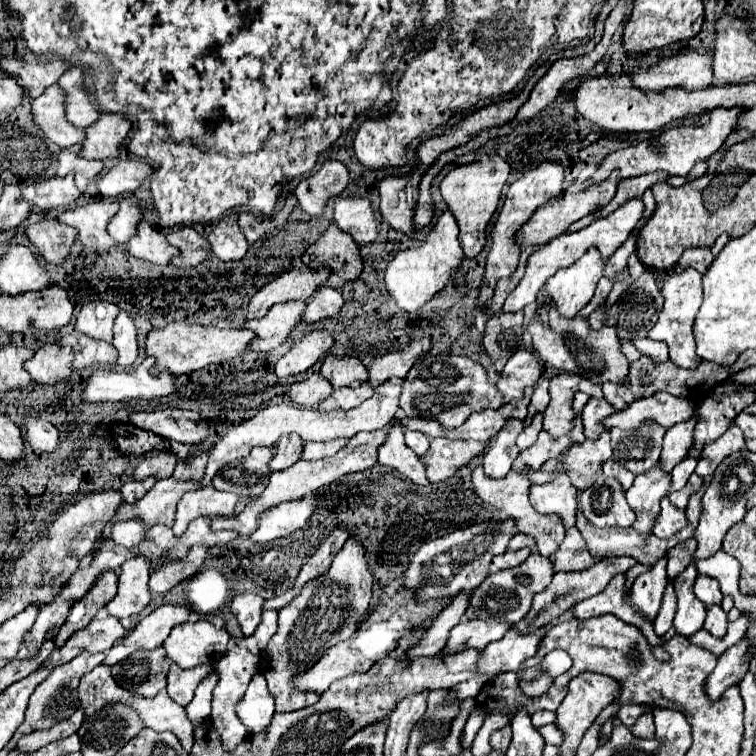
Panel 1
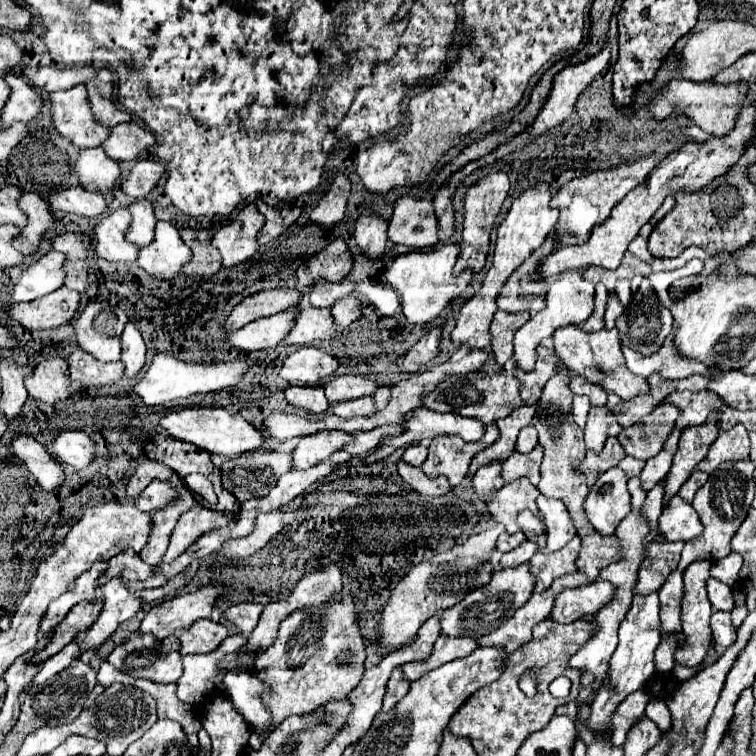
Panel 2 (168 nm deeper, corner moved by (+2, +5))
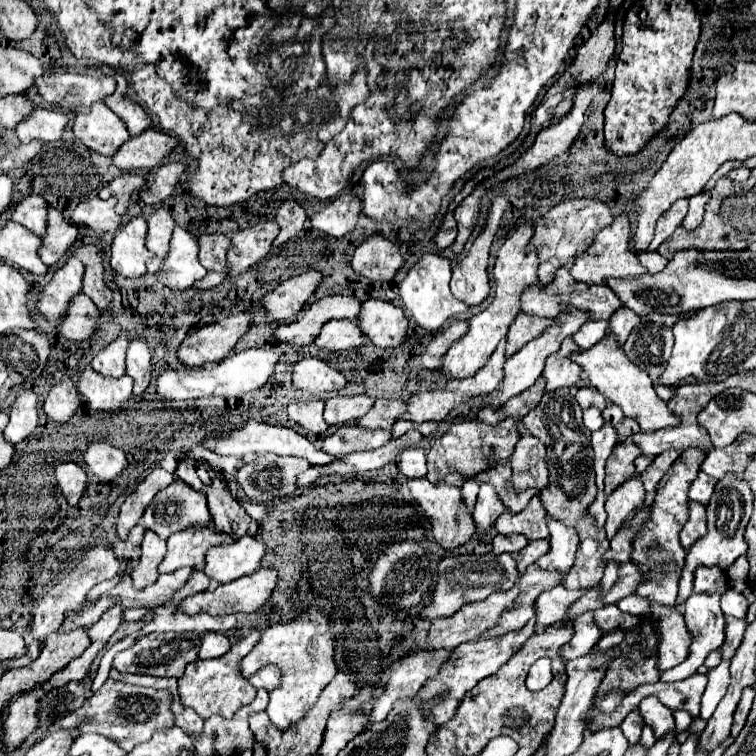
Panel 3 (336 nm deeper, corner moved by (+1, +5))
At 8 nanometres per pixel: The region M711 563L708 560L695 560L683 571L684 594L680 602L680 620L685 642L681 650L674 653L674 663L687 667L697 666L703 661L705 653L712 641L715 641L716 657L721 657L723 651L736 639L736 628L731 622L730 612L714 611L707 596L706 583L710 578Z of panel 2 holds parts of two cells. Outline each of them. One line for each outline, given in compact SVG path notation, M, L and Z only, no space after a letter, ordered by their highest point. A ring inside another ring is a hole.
M695 560L683 571L684 594L680 602L680 620L685 642L681 650L674 653L674 663L683 664L687 667L697 666L703 661L705 653L712 642L710 617L714 609L707 596L706 583L710 578L711 563L708 560Z
M713 611L710 617L712 641L715 641L716 657L721 657L723 651L736 639L736 628L731 622L730 612Z

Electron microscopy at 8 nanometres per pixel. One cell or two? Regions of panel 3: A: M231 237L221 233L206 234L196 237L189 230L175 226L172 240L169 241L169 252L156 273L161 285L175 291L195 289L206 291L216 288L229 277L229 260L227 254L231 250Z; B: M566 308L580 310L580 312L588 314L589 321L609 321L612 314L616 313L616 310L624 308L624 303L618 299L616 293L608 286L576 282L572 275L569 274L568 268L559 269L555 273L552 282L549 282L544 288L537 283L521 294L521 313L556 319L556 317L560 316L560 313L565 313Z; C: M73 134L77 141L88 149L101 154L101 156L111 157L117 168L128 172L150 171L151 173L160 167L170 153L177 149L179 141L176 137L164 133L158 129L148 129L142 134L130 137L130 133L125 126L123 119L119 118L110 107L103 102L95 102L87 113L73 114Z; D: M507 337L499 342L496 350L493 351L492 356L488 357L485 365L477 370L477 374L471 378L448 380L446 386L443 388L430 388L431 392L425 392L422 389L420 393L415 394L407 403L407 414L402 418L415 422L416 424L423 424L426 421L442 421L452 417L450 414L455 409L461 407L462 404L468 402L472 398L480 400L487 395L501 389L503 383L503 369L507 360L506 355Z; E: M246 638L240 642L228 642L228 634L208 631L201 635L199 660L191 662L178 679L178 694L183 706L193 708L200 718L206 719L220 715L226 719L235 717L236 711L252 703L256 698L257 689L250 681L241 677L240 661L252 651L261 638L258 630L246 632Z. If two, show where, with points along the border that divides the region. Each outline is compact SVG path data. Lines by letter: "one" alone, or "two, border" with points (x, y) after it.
A: two, border (197, 237), (197, 256), (206, 273), (193, 284), (194, 286)
B: one
C: two, border (131, 137), (113, 154), (113, 157)
D: one
E: two, border (232, 642), (227, 652), (220, 657), (199, 659)

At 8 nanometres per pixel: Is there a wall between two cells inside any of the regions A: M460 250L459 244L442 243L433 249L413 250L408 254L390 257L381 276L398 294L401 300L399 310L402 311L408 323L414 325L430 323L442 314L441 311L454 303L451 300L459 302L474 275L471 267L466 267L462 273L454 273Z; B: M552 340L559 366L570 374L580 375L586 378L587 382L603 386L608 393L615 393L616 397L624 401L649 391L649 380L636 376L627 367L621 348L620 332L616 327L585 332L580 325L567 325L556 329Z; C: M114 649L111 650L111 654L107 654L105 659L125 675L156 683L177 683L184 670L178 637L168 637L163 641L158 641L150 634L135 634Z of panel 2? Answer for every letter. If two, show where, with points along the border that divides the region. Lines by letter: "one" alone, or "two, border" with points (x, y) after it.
A: one
B: one
C: one

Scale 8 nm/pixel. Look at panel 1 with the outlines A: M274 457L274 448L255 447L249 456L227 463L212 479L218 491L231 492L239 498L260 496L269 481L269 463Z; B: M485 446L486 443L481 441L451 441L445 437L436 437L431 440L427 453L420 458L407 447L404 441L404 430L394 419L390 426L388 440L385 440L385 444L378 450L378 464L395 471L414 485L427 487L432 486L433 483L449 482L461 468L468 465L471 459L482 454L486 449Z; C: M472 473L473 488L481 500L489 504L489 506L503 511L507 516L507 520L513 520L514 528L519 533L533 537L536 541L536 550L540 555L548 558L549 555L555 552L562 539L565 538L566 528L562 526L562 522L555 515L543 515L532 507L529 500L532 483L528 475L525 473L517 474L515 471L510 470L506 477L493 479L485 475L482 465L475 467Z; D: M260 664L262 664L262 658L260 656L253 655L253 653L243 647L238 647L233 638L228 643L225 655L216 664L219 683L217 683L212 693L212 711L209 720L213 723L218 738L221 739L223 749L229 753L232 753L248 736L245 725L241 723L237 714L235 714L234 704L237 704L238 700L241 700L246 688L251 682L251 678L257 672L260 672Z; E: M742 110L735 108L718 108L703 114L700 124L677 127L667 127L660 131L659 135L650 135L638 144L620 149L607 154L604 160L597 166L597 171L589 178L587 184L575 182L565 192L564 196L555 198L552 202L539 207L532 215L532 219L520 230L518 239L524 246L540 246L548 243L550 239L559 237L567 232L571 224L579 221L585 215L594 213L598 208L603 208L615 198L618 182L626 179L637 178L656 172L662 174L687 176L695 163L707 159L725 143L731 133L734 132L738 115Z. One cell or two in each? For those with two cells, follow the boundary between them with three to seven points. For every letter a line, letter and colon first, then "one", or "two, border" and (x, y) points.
A: one
B: two, border (421, 458), (420, 460), (424, 464), (425, 476), (431, 484)
C: one
D: one
E: two, border (618, 181), (617, 173), (614, 170), (609, 177), (598, 184), (586, 184)

